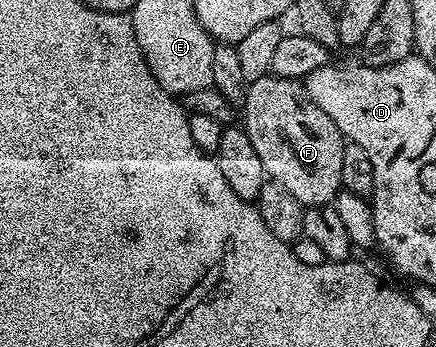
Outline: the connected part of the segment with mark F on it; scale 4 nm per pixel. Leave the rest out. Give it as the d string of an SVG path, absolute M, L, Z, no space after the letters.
M269 73L253 80L241 103L241 126L247 131L257 156L261 156L261 168L270 181L281 184L305 208L334 203L343 185L341 152L345 139L337 124L313 104L296 79L277 78Z

